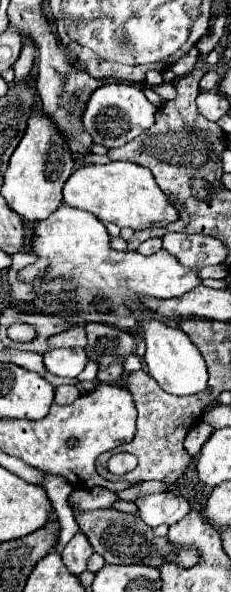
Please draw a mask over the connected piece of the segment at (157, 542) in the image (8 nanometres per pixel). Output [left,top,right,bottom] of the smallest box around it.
[74,507,200,569]

